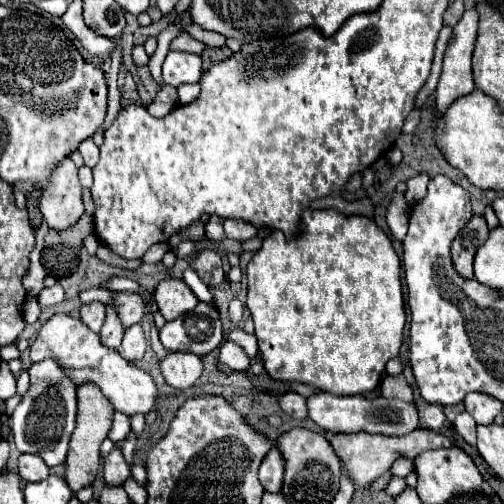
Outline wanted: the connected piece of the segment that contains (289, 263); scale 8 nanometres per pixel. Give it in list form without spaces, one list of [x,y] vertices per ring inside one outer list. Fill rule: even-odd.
[[[304,210],[304,232],[300,232],[300,236],[296,236],[296,240],[284,240],[282,232],[270,232],[270,236],[264,238],[262,248],[254,254],[252,262],[248,264],[246,278],[248,278],[246,306],[252,312],[260,354],[264,352],[264,360],[262,360],[264,368],[274,380],[310,384],[318,390],[324,390],[324,392],[330,392],[336,396],[356,396],[356,394],[374,392],[374,388],[382,380],[386,362],[396,358],[400,352],[406,312],[404,312],[404,298],[402,298],[402,284],[400,284],[400,260],[392,248],[390,238],[370,218],[344,216],[334,210]]]

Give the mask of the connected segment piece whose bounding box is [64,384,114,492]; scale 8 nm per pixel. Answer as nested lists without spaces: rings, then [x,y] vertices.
[[[86,384],[78,388],[76,430],[70,438],[68,456],[66,456],[66,472],[64,472],[64,480],[72,492],[78,492],[80,488],[94,482],[98,464],[100,464],[100,444],[104,442],[104,438],[108,438],[108,432],[112,428],[112,416],[114,416],[112,406],[108,404],[108,400],[104,400],[102,392],[94,384]]]

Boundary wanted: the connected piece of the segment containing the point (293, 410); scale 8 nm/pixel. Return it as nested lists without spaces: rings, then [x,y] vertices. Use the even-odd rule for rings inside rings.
[[[286,392],[284,396],[280,396],[278,400],[280,408],[294,418],[306,418],[306,398],[296,394],[296,392]]]

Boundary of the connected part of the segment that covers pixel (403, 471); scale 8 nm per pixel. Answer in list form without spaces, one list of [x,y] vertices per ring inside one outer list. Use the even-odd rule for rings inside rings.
[[[398,458],[394,464],[392,464],[392,468],[390,468],[390,472],[394,474],[394,476],[406,476],[408,472],[412,472],[412,468],[414,468],[414,462],[412,460],[408,460],[408,458]]]

